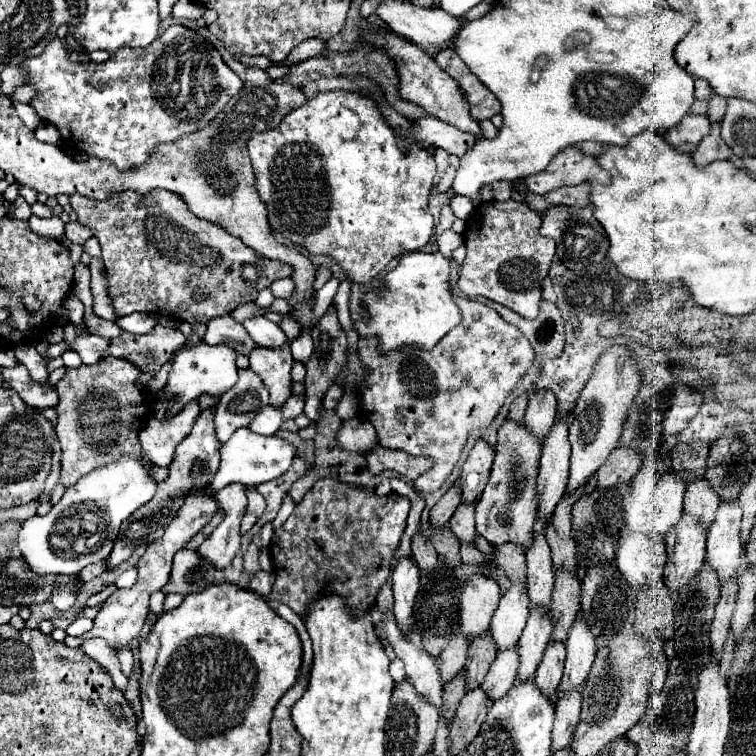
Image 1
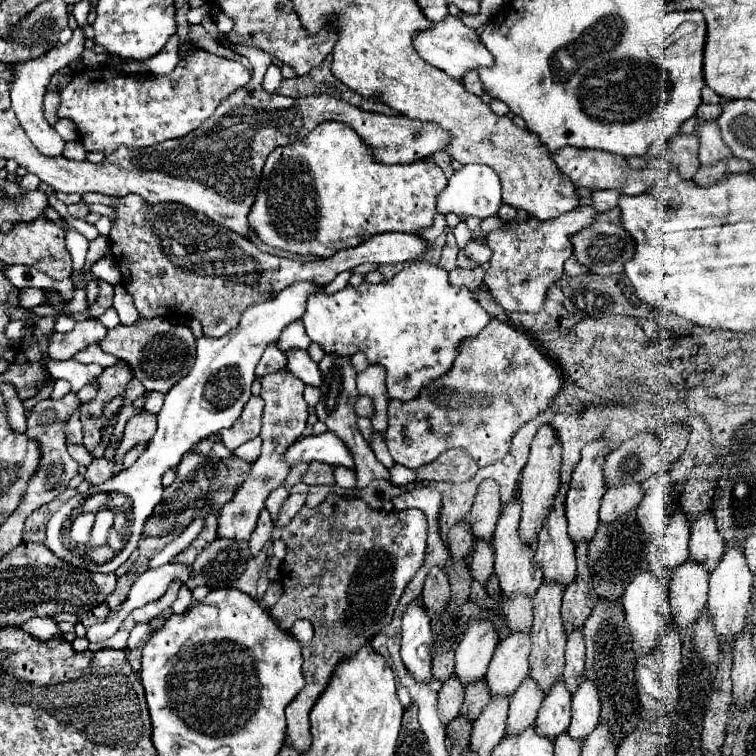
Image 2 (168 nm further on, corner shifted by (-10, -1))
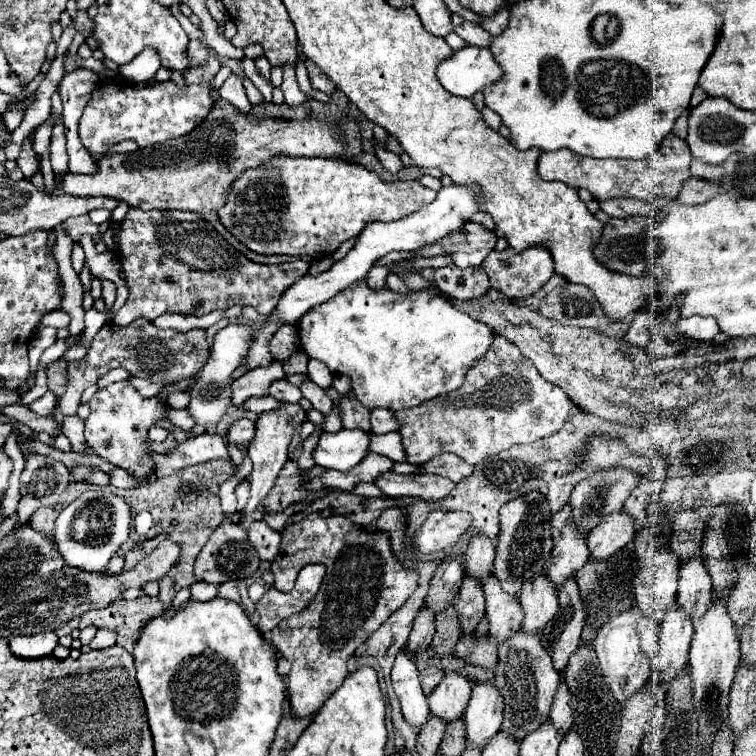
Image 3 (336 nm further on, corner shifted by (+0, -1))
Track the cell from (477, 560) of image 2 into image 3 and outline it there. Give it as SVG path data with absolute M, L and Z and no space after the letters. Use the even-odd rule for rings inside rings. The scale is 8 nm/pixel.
M466 575L454 601L454 607L460 615L460 625L464 633L472 633L480 619L484 617L484 591L474 575Z

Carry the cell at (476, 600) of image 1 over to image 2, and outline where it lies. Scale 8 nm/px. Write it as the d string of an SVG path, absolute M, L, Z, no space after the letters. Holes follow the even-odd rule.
M488 619L470 621L468 631L456 649L454 677L466 685L484 679L486 667L496 649L496 627Z

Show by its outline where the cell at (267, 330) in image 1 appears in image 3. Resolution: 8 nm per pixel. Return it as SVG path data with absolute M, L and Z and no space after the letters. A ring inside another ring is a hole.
M310 377L304 379L304 383L300 385L300 391L302 391L302 395L304 395L320 413L332 409L332 399L330 399L330 397L326 395L326 391L324 391L320 385L316 385Z

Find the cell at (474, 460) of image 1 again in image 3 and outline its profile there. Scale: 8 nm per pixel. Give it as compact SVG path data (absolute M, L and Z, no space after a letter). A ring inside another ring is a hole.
M472 535L468 541L468 549L464 553L466 563L466 575L476 575L480 581L484 581L484 575L492 571L496 547L488 535Z

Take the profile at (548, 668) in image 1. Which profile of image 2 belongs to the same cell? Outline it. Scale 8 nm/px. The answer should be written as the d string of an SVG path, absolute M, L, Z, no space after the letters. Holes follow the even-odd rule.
M558 681L544 697L544 703L538 711L536 727L538 733L554 741L558 735L568 731L568 725L570 725L570 693L564 681Z

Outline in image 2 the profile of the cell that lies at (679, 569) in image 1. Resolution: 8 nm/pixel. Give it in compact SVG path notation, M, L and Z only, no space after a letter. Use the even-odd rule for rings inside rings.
M690 559L674 571L674 579L668 587L670 593L670 609L672 621L680 631L686 631L690 623L694 623L708 599L708 573L700 563L692 563Z

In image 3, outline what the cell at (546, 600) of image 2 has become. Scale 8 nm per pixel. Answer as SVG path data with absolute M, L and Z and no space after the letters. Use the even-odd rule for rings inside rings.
M518 629L510 639L500 643L498 651L500 651L500 657L494 669L494 677L496 677L496 683L500 683L500 691L504 691L504 699L506 699L502 729L512 731L512 735L520 735L522 739L522 735L528 735L528 731L534 731L538 723L550 715L550 705L556 693L556 683L560 673L554 669L552 657L542 647L540 633Z

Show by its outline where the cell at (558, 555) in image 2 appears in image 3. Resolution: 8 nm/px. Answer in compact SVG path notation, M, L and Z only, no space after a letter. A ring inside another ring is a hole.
M544 571L534 575L534 579L528 579L518 597L524 607L522 629L526 631L542 631L558 611L556 583Z

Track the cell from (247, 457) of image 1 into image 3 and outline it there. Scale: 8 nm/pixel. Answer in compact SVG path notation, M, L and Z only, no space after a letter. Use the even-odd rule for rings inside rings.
M340 429L338 433L322 433L312 457L320 467L348 471L356 463L360 463L360 459L368 451L368 441L370 433L364 433L360 429Z

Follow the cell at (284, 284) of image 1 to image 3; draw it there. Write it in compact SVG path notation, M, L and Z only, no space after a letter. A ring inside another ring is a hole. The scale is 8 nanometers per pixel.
M356 281L326 303L312 307L298 321L298 333L302 351L306 351L308 357L326 363L332 373L346 373L352 379L354 397L364 407L384 407L390 411L416 407L426 399L458 389L468 367L474 359L484 355L494 335L488 325L472 319L466 311L456 309L436 289L408 291L402 295L388 287L376 291L364 281Z

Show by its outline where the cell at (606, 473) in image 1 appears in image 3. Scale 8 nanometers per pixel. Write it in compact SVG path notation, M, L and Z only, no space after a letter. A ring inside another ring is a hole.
M624 509L606 515L588 535L590 557L608 559L608 555L614 555L618 549L622 549L634 537L634 533L634 519L624 513Z

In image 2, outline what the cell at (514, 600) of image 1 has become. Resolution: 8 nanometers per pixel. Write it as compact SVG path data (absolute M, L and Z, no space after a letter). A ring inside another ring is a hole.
M512 633L496 647L486 673L486 685L492 697L514 695L518 683L528 675L530 647L528 633Z

